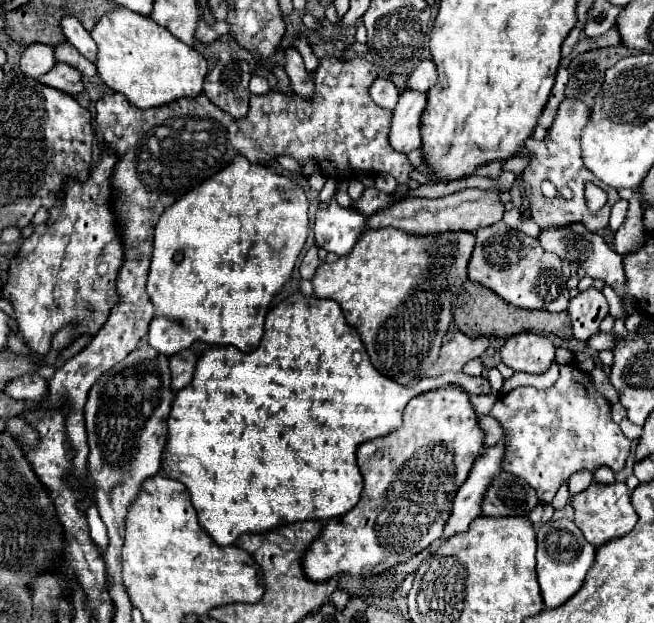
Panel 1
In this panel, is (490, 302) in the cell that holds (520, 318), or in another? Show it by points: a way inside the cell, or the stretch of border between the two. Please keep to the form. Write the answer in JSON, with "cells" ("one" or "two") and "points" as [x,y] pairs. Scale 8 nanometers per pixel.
{"cells":"one","points":[[505,313]]}

